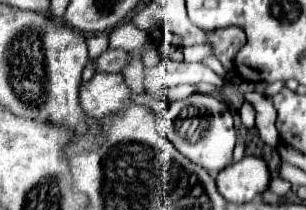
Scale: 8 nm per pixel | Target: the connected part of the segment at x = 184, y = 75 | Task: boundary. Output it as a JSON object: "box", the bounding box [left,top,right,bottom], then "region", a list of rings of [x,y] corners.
{"box":[145,60,223,96],"region":[[[163,60],[161,66],[147,70],[147,78],[145,78],[145,86],[153,96],[161,96],[159,90],[163,90],[163,88],[185,84],[185,82],[195,82],[195,84],[211,82],[211,84],[217,84],[219,88],[223,86],[223,80],[213,70],[209,70],[207,66],[203,66],[199,62],[187,64],[187,62]]]}

